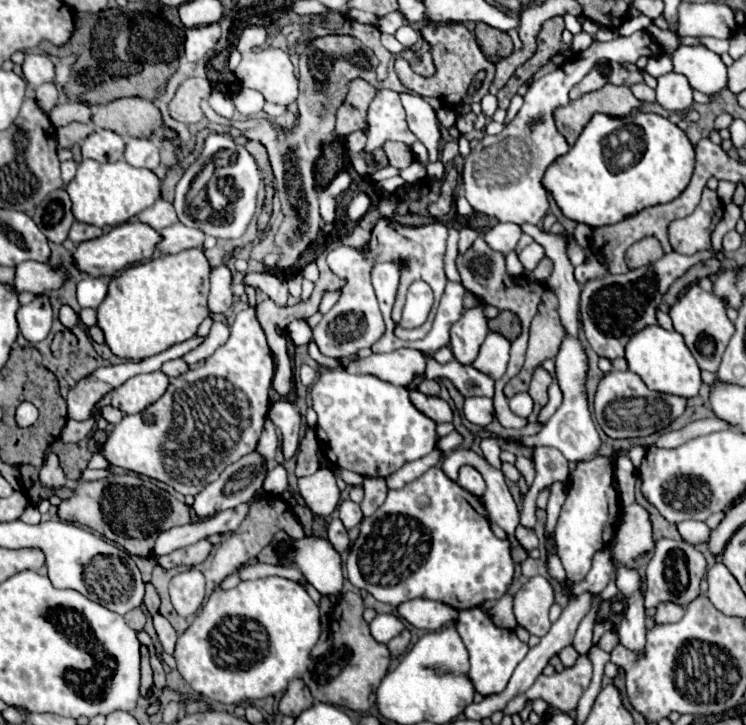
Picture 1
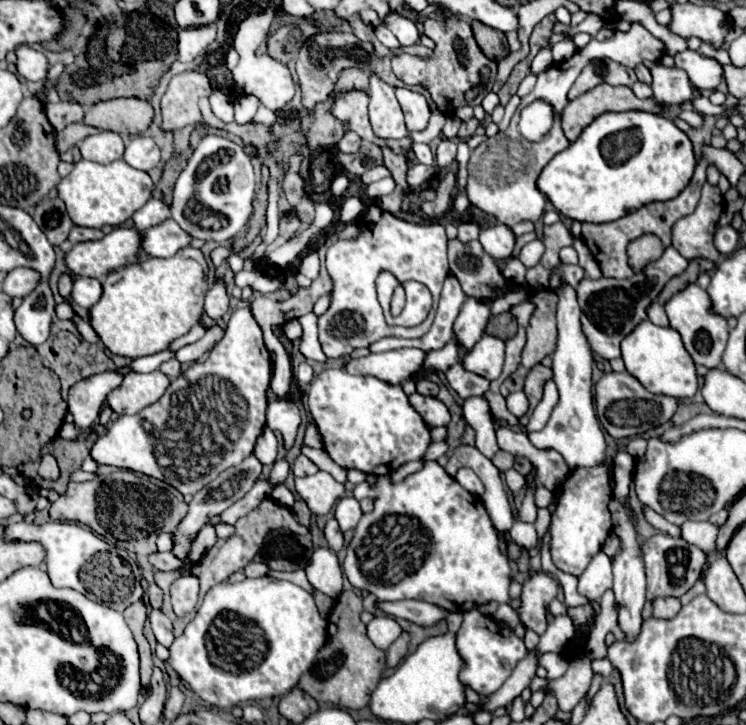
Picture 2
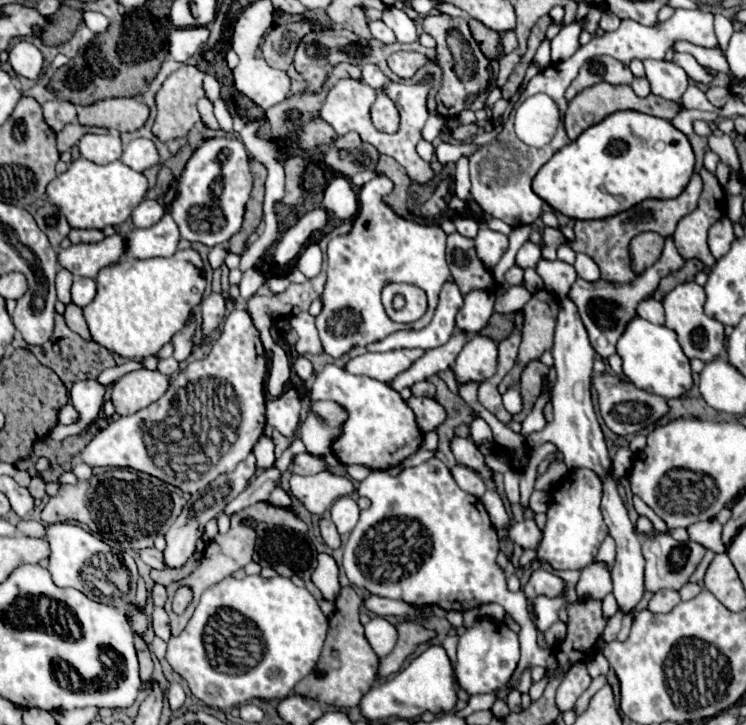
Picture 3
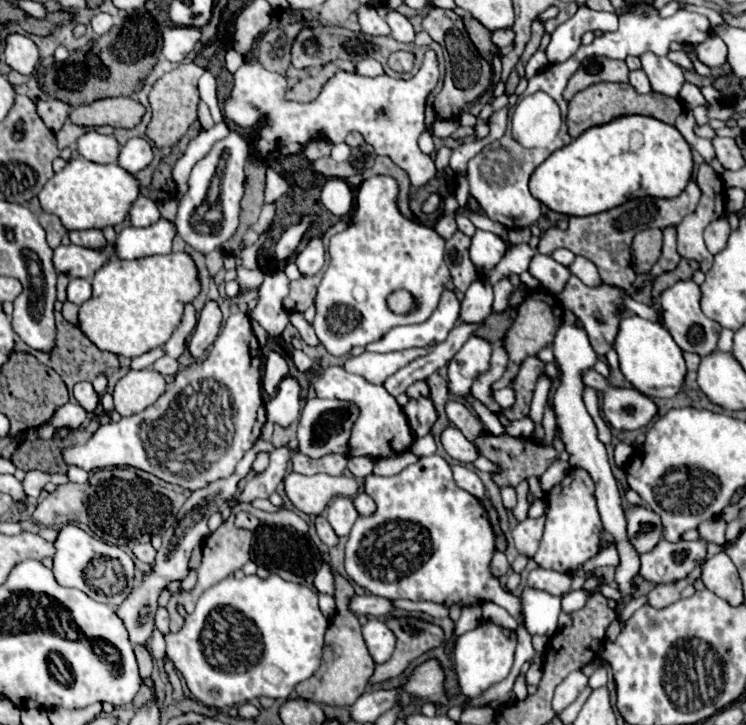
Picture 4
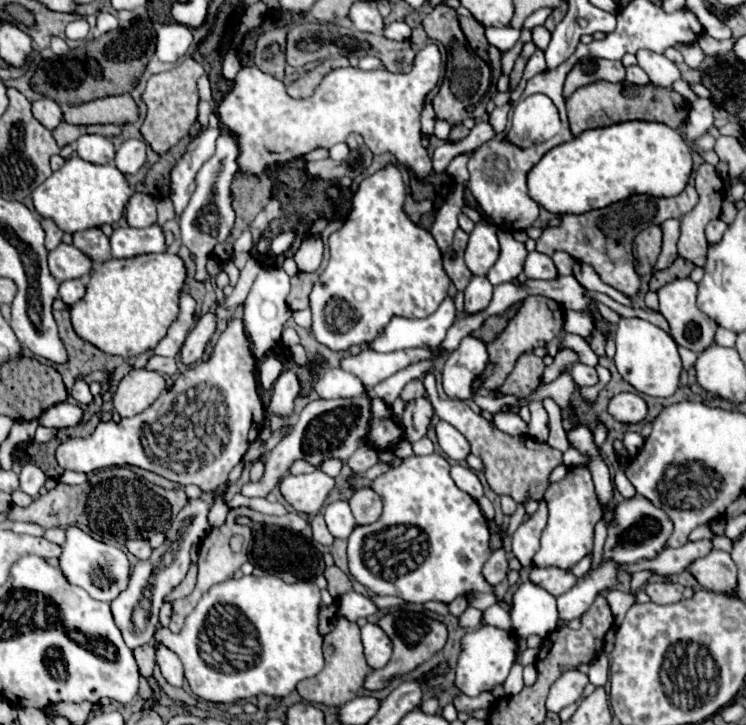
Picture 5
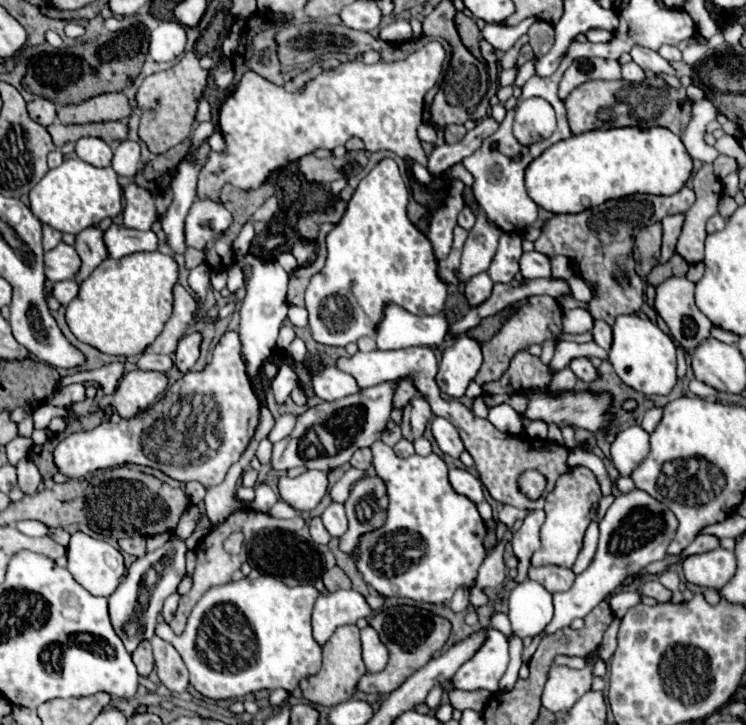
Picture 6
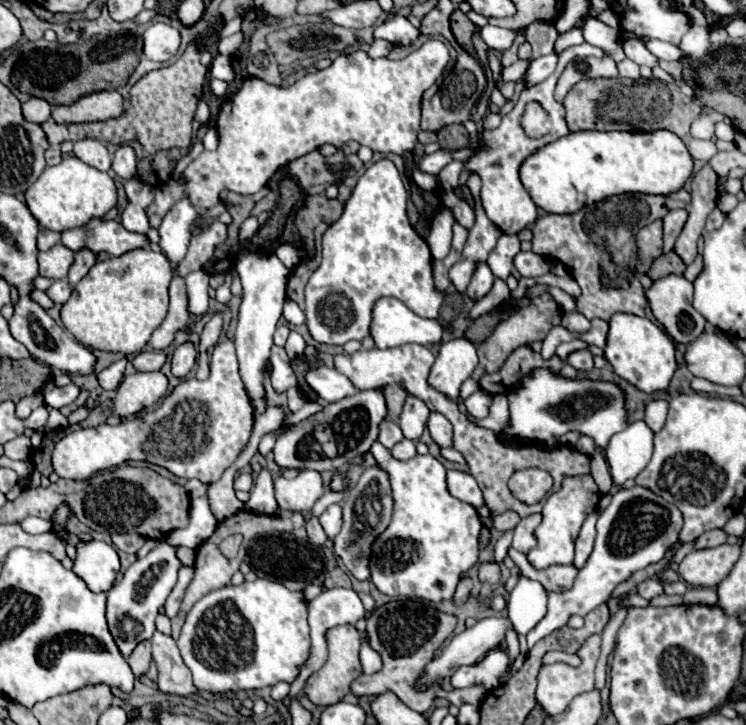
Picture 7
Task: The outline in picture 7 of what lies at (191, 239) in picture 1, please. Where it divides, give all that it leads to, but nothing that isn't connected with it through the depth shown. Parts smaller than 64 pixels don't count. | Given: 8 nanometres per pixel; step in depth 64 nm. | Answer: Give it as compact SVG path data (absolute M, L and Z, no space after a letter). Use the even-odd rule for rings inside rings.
M92 220L84 228L66 230L62 234L62 244L74 252L90 248L92 252L108 252L110 256L122 256L136 248L150 248L146 234L128 232L116 220Z

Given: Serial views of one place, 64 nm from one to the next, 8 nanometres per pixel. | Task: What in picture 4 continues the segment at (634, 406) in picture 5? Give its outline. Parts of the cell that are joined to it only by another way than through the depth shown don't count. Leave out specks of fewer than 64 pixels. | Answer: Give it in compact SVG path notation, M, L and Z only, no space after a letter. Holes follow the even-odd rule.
M588 370L582 380L586 386L602 394L604 418L616 430L644 428L658 414L658 406L650 396L644 396L634 388L614 386L610 384L610 380L594 370Z

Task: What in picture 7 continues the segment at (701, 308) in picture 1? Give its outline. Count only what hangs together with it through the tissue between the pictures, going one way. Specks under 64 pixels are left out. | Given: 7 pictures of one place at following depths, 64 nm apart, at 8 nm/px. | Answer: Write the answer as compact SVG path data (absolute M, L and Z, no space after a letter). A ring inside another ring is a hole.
M674 274L656 280L652 288L646 290L652 314L668 330L668 334L680 344L692 344L692 340L698 340L700 334L706 330L706 318L700 312L696 312L692 306L692 292L694 292L692 282L688 282L684 276L674 276Z

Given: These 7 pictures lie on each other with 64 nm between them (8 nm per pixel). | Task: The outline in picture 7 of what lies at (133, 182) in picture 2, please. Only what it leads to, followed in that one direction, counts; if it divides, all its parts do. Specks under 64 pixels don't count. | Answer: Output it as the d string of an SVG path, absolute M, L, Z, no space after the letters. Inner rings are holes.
M68 156L58 166L48 166L26 190L26 204L42 228L64 232L68 228L82 228L88 220L108 214L118 206L118 192L108 172L100 172L84 164L76 156Z

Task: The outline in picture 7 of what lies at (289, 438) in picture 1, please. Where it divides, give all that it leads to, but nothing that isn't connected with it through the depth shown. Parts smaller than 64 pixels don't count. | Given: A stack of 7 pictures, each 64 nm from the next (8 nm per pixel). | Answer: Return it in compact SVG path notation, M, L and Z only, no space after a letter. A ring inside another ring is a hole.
M278 346L272 348L270 366L272 366L272 386L276 392L286 392L288 388L297 386L296 374L292 370L290 358L286 356L284 348Z

